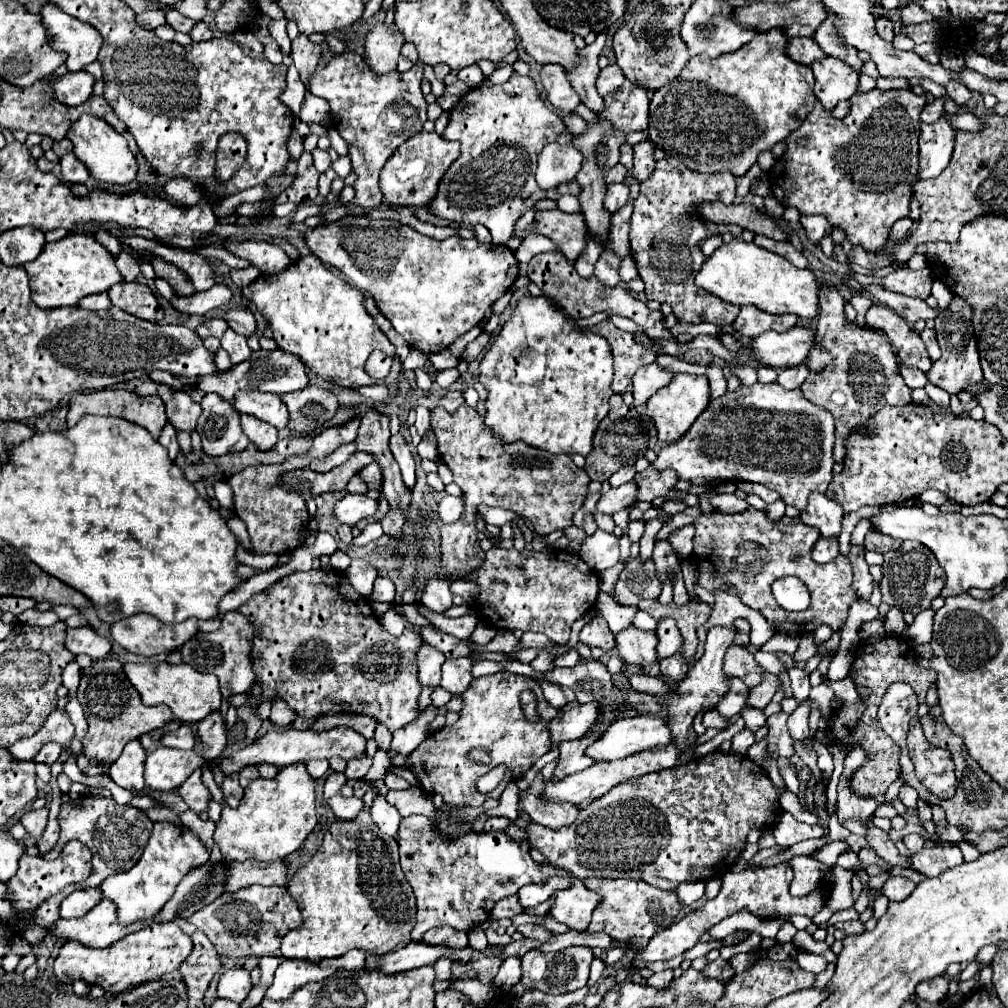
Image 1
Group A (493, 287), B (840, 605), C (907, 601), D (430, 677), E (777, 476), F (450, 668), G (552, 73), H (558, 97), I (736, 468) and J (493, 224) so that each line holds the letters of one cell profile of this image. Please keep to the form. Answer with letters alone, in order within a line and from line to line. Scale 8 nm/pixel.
A
B
C
D
E I
F
G H
J

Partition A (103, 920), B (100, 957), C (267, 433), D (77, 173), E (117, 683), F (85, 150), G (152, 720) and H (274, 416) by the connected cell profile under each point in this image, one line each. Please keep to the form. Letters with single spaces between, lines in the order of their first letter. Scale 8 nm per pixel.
A
B
C
D
E G
F
H

